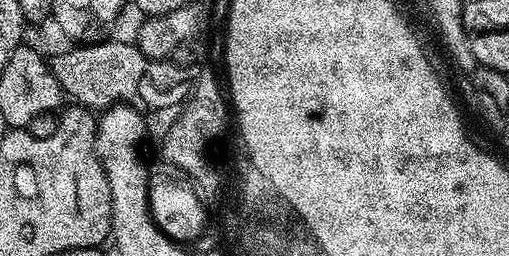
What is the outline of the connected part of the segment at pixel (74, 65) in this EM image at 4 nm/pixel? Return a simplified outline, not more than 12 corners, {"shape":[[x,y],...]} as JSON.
{"shape":[[94,40],[48,59],[74,103],[124,104],[162,136],[192,90],[190,67],[132,41]]}

